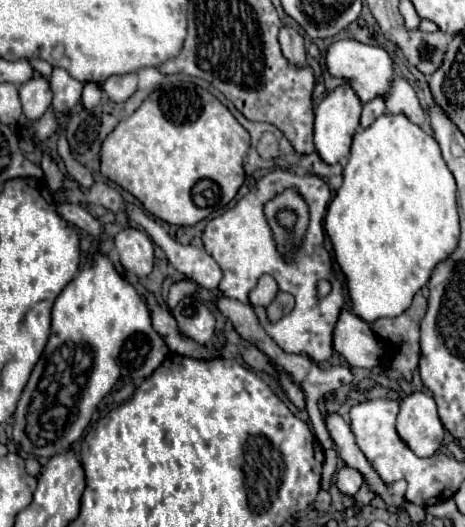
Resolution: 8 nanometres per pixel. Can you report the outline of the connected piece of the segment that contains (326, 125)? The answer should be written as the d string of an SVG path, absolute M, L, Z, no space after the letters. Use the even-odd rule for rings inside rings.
M348 83L336 87L320 101L314 119L314 145L326 163L338 163L350 153L352 137L360 125L360 113L362 113L362 101L358 99L358 95L352 91Z

